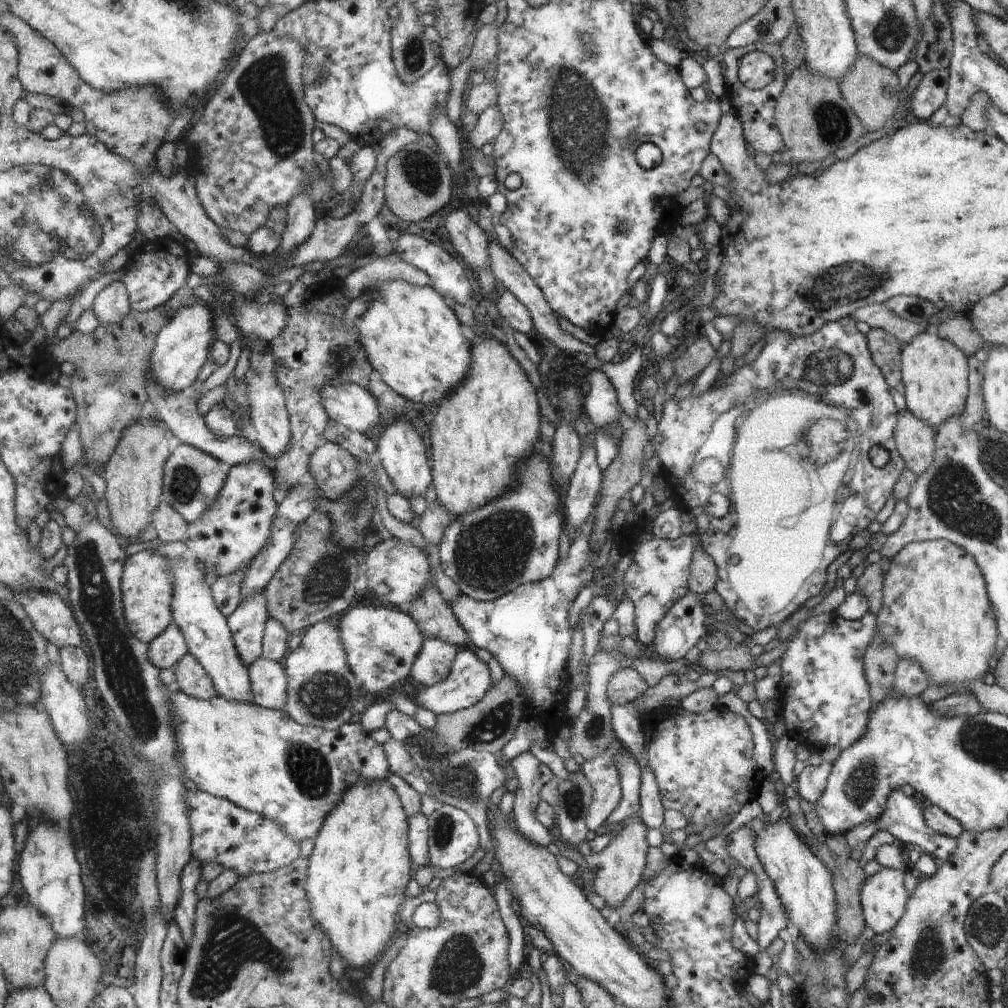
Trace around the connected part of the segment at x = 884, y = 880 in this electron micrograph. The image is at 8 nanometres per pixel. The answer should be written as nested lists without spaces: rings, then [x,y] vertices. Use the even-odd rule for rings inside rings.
[[[883,868],[873,876],[867,876],[859,890],[859,904],[864,926],[871,928],[874,934],[889,932],[901,915],[907,902],[908,894],[903,888],[903,871],[895,868]]]

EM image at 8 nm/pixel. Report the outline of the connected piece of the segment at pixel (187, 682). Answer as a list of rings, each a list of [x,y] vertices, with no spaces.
[[[187,653],[173,669],[176,675],[175,685],[185,694],[198,699],[211,701],[220,695],[217,688],[207,674],[207,670],[191,653]]]

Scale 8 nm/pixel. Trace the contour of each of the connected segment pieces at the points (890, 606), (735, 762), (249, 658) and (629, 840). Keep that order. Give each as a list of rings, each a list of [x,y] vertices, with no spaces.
[[[947,540],[919,541],[903,546],[901,550],[897,551],[897,554],[893,555],[893,558],[888,561],[888,564],[889,568],[887,568],[887,572],[882,574],[881,608],[874,614],[876,630],[881,632],[881,638],[889,644],[891,649],[895,650],[898,658],[911,658],[911,660],[915,660],[921,666],[921,670],[925,672],[925,676],[929,678],[929,685],[945,686],[947,684],[947,686],[953,686],[955,688],[955,693],[969,692],[969,682],[979,680],[981,676],[985,676],[985,673],[991,669],[992,662],[995,658],[995,648],[1000,644],[992,606],[985,590],[983,576],[981,576],[981,572],[977,568],[973,556],[969,556],[966,550],[959,548],[956,544],[947,542]]]
[[[716,706],[701,714],[680,708],[664,720],[653,720],[651,724],[644,725],[644,730],[647,742],[645,758],[658,784],[663,807],[681,812],[696,834],[700,834],[703,828],[714,827],[713,825],[718,827],[715,835],[721,832],[747,802],[747,794],[751,792],[751,774],[759,770],[751,758],[753,744],[743,716],[724,706]]]
[[[264,591],[247,598],[235,612],[228,616],[237,652],[249,668],[264,656],[264,634],[269,622],[269,608]]]
[[[639,810],[639,814],[623,820],[621,824],[623,824],[621,830],[613,834],[609,846],[601,852],[585,857],[583,863],[595,874],[596,893],[603,897],[604,902],[613,909],[619,908],[641,882],[650,848],[647,838],[649,827],[643,823],[641,810]]]

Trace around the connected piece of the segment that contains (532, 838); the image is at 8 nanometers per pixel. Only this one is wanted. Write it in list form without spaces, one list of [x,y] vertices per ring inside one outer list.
[[[530,751],[524,752],[512,759],[510,766],[515,770],[519,782],[519,786],[514,792],[515,798],[512,812],[513,823],[517,826],[517,830],[519,830],[529,842],[533,842],[535,846],[546,847],[554,843],[558,846],[569,845],[571,849],[577,853],[578,846],[573,846],[573,844],[566,842],[555,830],[545,828],[535,816],[536,805],[542,801],[540,798],[541,787],[555,778],[555,772],[553,772],[549,766],[537,760]]]

